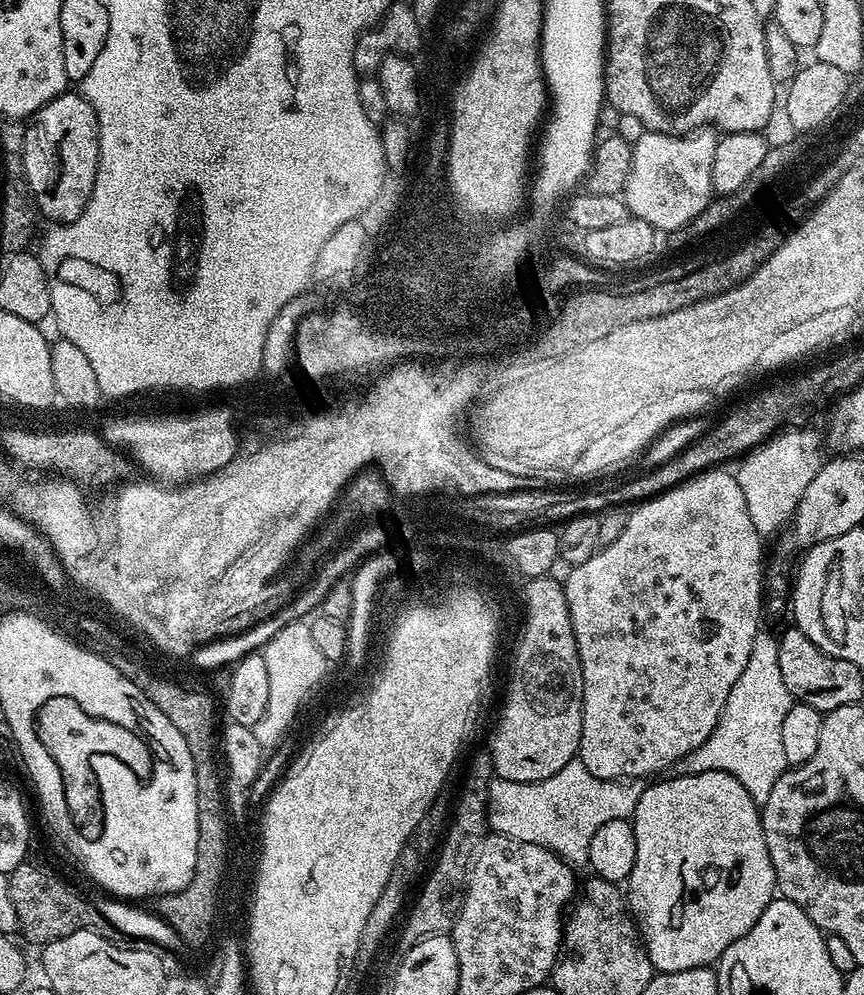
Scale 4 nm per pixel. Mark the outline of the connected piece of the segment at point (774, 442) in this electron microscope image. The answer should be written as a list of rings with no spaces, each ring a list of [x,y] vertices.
[[[808,428],[801,432],[784,430],[753,448],[735,465],[734,475],[738,486],[742,486],[742,498],[746,498],[746,510],[750,510],[750,522],[754,522],[761,537],[768,538],[771,532],[791,521],[806,486],[810,486],[822,463],[820,440],[822,444],[821,433],[819,436]]]

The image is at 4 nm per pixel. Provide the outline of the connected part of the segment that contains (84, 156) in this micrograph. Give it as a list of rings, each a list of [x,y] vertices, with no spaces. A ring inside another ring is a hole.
[[[65,90],[54,97],[46,106],[34,113],[36,129],[30,132],[31,139],[44,144],[44,164],[52,168],[56,164],[56,173],[44,180],[44,185],[35,193],[36,206],[41,217],[48,222],[71,222],[76,220],[82,210],[86,210],[86,202],[90,202],[94,190],[94,178],[98,174],[98,118],[94,114],[94,106],[86,102],[79,91]]]

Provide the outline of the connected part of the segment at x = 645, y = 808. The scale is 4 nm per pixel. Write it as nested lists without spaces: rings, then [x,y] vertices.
[[[725,772],[679,775],[669,775],[667,778],[660,778],[652,782],[657,782],[657,784],[649,783],[645,787],[642,798],[638,798],[638,806],[631,819],[636,839],[636,857],[634,858],[634,870],[626,881],[626,899],[628,910],[632,913],[636,927],[640,930],[640,939],[644,941],[644,948],[647,950],[653,969],[657,973],[707,968],[715,965],[723,952],[731,944],[738,942],[738,938],[747,934],[754,926],[754,922],[758,922],[758,918],[762,918],[762,910],[766,910],[766,906],[770,906],[770,902],[778,892],[774,862],[770,862],[770,850],[766,850],[766,838],[760,825],[761,809],[754,802],[754,798],[750,798],[746,786],[742,786],[742,782],[738,782],[738,778]]]

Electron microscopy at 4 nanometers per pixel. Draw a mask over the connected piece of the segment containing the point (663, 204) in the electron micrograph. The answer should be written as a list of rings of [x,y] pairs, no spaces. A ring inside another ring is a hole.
[[[711,127],[689,132],[686,136],[667,136],[661,132],[645,130],[642,138],[638,138],[638,142],[632,145],[632,166],[622,191],[622,199],[629,213],[664,234],[686,226],[696,215],[702,214],[702,210],[714,199],[712,171],[717,139],[717,133]]]

